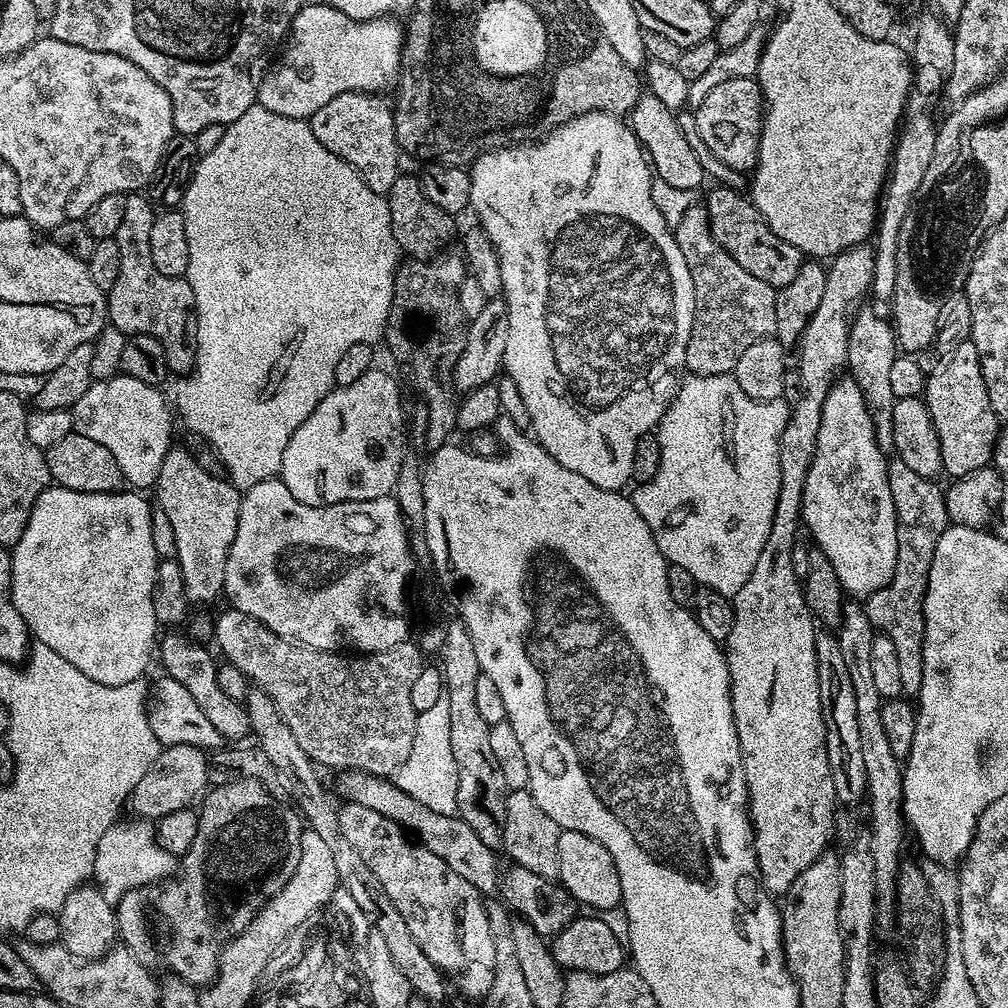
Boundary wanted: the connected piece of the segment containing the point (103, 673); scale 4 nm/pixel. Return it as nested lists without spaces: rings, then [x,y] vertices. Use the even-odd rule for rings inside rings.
[[[49,486],[37,498],[32,507],[30,522],[26,522],[26,530],[22,538],[11,549],[12,553],[12,601],[22,614],[29,633],[39,643],[50,646],[54,654],[62,654],[70,666],[78,666],[86,678],[98,682],[102,686],[122,686],[126,682],[134,682],[145,675],[148,663],[153,663],[154,649],[158,644],[158,625],[154,614],[152,590],[156,581],[156,565],[158,555],[155,548],[155,530],[152,529],[151,503],[143,500],[141,493],[136,490],[121,490],[118,492],[103,492],[102,494],[86,494],[78,490],[66,490],[59,486]]]

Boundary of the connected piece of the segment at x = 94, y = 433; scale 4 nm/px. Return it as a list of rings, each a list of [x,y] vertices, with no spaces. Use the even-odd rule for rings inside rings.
[[[117,374],[108,380],[93,380],[86,394],[82,394],[70,410],[72,431],[106,446],[118,461],[125,481],[136,490],[151,489],[155,485],[162,470],[162,458],[166,458],[168,449],[174,444],[174,412],[169,397],[167,400],[160,392],[163,391],[157,385]]]

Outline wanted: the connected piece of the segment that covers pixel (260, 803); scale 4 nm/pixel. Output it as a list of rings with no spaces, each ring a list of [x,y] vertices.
[[[233,778],[224,784],[217,784],[203,797],[203,800],[204,805],[198,808],[197,836],[194,838],[193,844],[189,846],[188,852],[182,856],[182,868],[184,864],[184,872],[177,871],[175,875],[163,882],[147,884],[141,888],[130,890],[114,906],[116,910],[116,931],[118,933],[119,943],[123,947],[129,948],[134,954],[134,958],[138,958],[138,962],[142,962],[145,968],[149,970],[165,968],[163,970],[165,973],[182,978],[186,982],[197,986],[207,986],[216,979],[216,970],[220,966],[220,953],[224,951],[228,941],[239,936],[240,933],[245,932],[249,924],[260,913],[260,909],[265,907],[273,896],[277,896],[290,882],[290,878],[298,872],[298,862],[300,861],[300,833],[302,831],[302,817],[296,811],[295,807],[291,803],[274,797],[266,790],[266,786],[258,783],[256,780]]]

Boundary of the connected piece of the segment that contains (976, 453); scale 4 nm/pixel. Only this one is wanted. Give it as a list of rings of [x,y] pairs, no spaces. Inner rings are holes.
[[[971,338],[951,349],[948,361],[944,368],[929,375],[924,381],[924,405],[930,410],[930,418],[934,422],[934,430],[938,430],[938,438],[942,446],[943,471],[949,472],[952,478],[968,476],[980,468],[989,467],[993,463],[996,450],[996,437],[1002,431],[1001,421],[998,419],[994,406],[990,406],[990,394],[986,390],[986,382],[982,378],[980,355]]]

